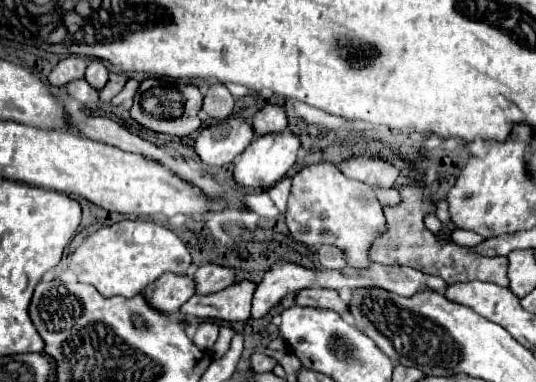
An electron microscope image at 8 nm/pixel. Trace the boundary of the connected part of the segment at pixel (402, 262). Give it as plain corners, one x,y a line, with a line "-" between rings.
402,188
400,190
402,204
394,208
384,208
386,214
386,236
378,240
378,248
370,252
370,258
380,264
388,266
410,266
418,268
420,272
430,272
434,276
442,276
446,284
456,284
456,282
472,282
472,280
484,280
484,282
494,282
498,286
508,286
508,258
506,256
494,256
494,258
484,258
484,256
474,256
464,246
458,246
456,242
450,240
450,244
438,244
438,238
426,230
422,218
426,212
432,212
432,204
426,202
426,194
414,188

